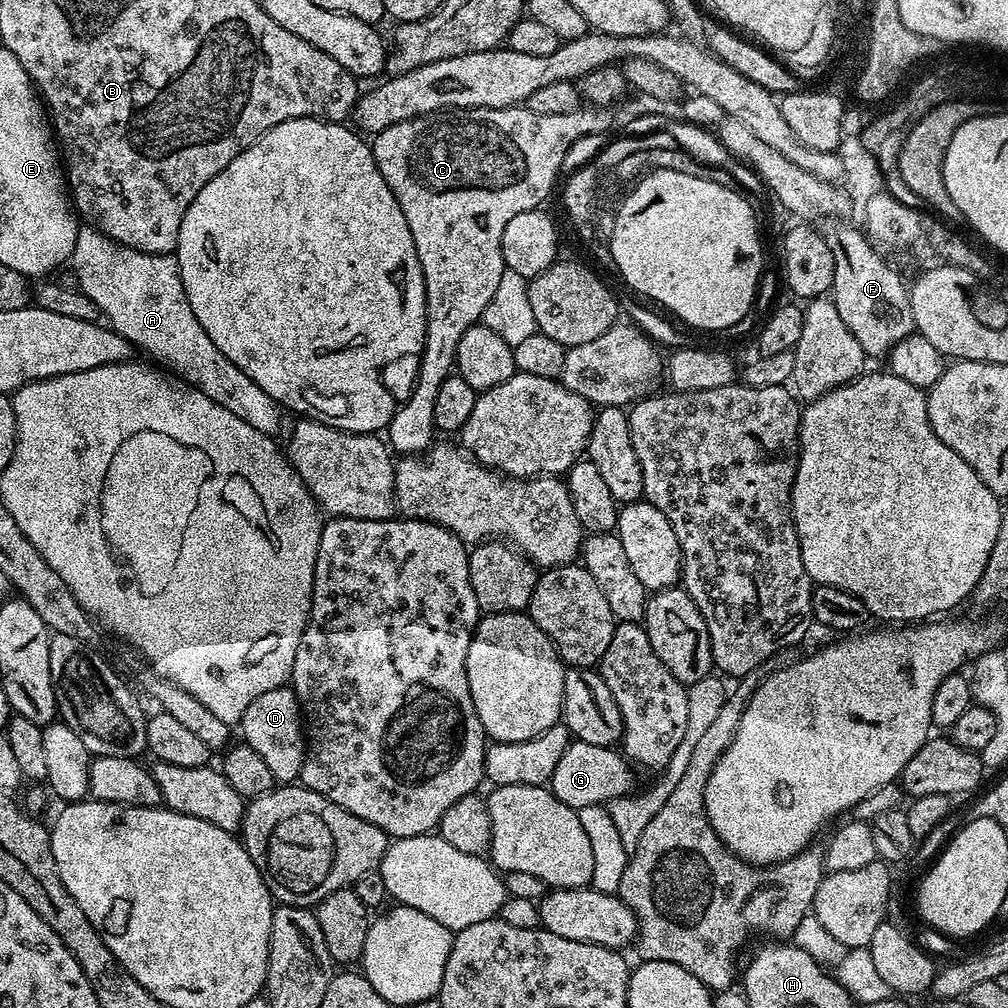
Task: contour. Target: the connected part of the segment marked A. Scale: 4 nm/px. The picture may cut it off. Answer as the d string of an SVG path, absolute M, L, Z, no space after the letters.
M80 226L76 229L71 268L80 291L94 302L97 313L105 316L103 319L111 328L129 340L133 349L149 352L165 364L165 369L173 368L168 370L206 394L206 398L218 402L218 406L226 406L230 414L242 418L254 430L262 430L262 434L271 437L277 435L282 415L280 405L210 342L210 334L202 330L202 322L190 310L175 255L125 248L99 228Z

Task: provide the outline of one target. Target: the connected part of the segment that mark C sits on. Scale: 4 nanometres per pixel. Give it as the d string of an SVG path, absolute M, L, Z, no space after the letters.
M526 106L461 108L430 116L415 116L413 120L398 122L375 133L373 140L376 141L370 144L372 157L376 159L378 170L386 186L390 186L398 206L402 206L402 214L406 214L410 234L414 234L414 246L418 250L418 262L424 275L428 311L428 320L424 324L424 346L418 352L420 365L416 368L412 393L402 400L386 429L387 443L397 453L423 454L434 443L437 435L434 398L438 398L442 382L453 375L462 334L466 334L473 324L481 323L498 290L505 270L502 230L506 230L506 222L510 222L514 214L535 212L543 205L540 203L551 194L568 151L583 136L606 131L607 114L603 107L595 106L577 106L573 112L562 114L534 114Z

